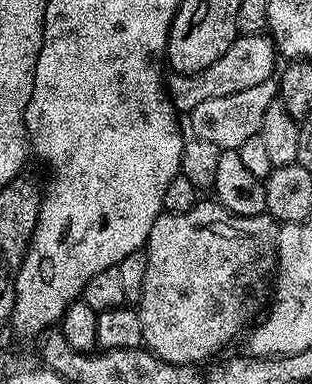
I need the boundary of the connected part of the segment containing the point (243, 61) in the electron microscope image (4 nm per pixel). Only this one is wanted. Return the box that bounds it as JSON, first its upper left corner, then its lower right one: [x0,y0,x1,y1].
[166,34,278,114]

